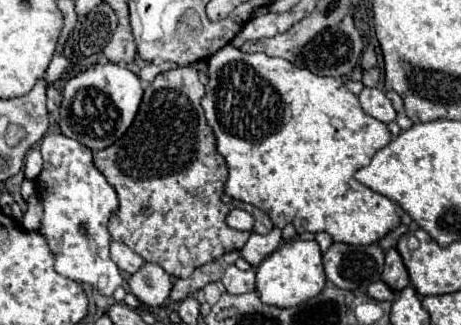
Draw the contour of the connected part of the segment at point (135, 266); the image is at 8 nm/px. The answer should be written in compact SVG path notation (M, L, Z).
M112 240L110 256L118 264L118 268L128 272L128 274L136 274L144 266L144 260L134 250L130 250L126 244L122 244L122 242L114 242Z

